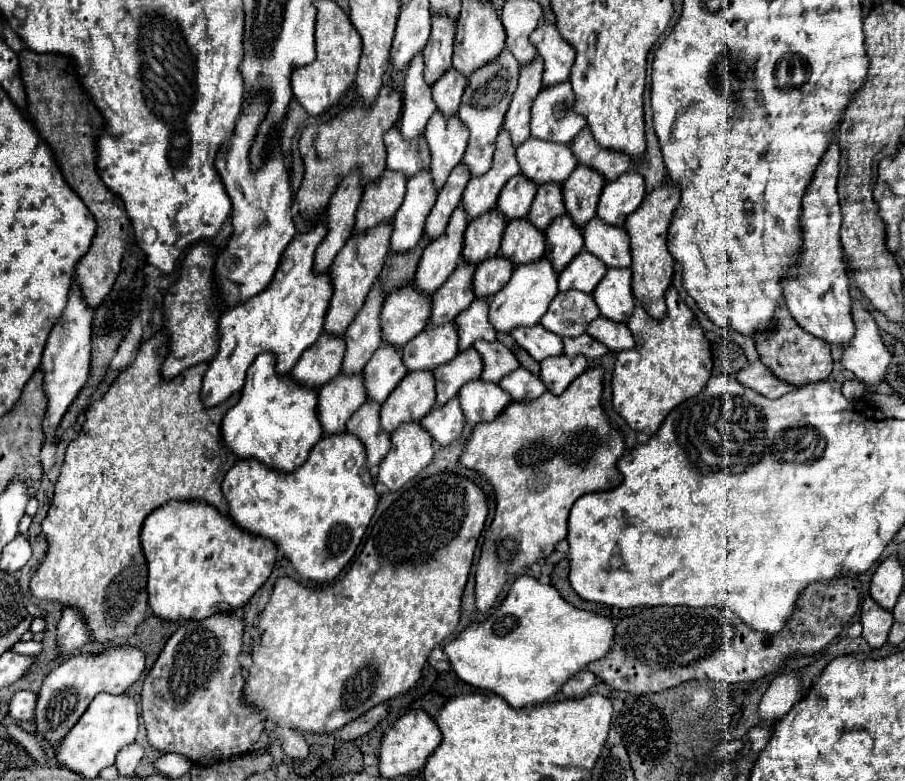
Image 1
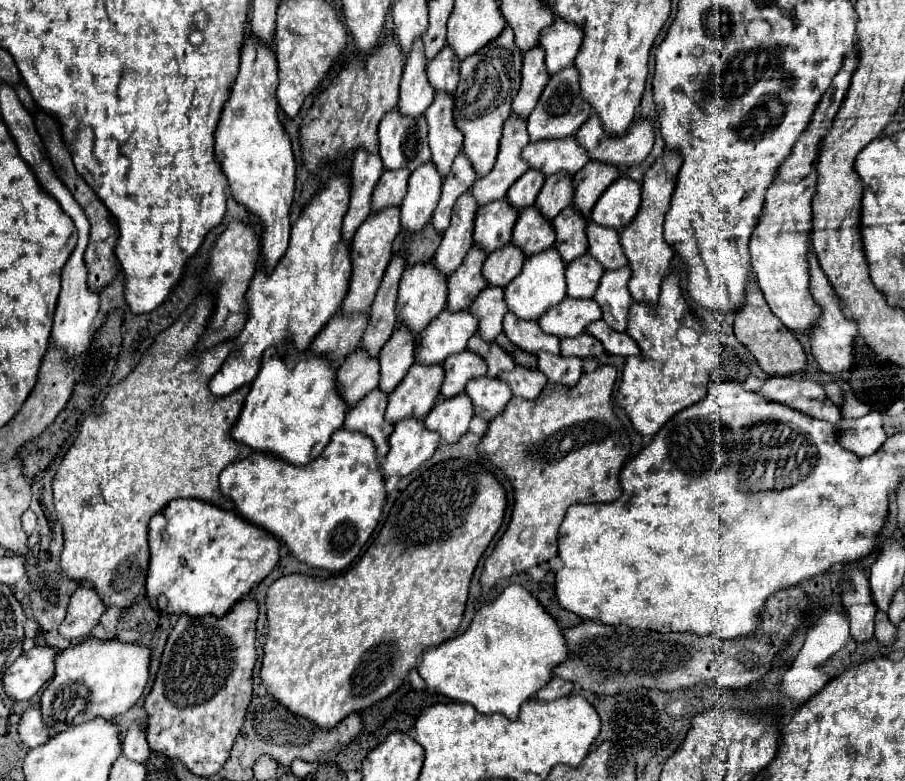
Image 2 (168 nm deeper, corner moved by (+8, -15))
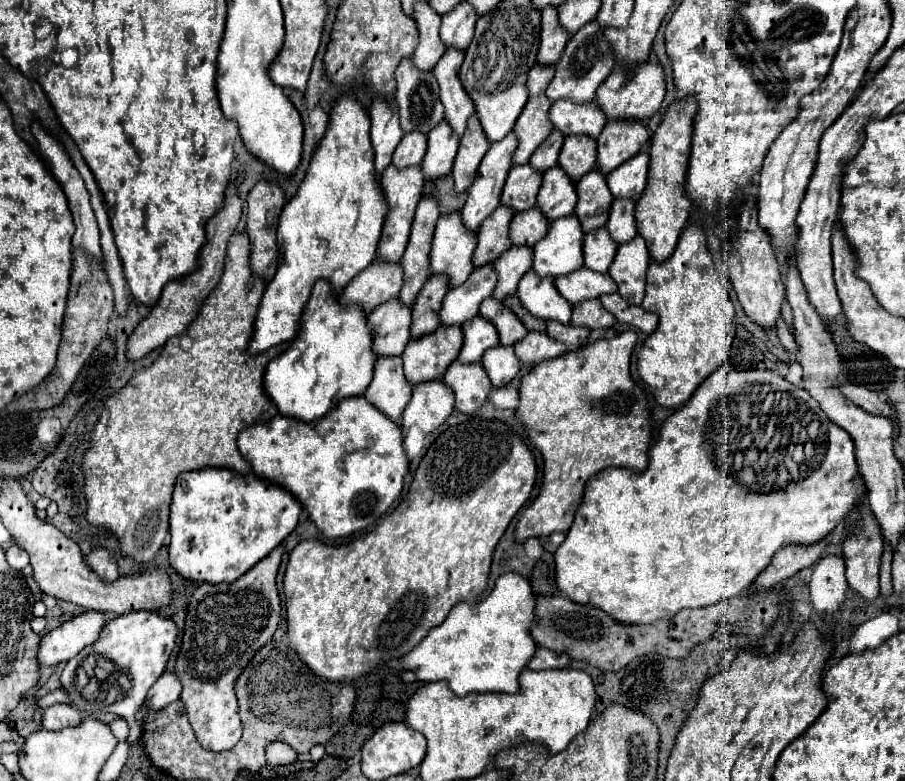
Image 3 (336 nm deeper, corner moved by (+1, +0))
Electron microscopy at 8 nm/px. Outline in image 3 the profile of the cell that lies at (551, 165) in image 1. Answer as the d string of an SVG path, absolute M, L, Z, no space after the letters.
M556 101L550 107L548 115L554 129L558 129L564 137L568 135L588 135L596 139L606 125L604 115L596 107L596 103L576 105L572 101Z

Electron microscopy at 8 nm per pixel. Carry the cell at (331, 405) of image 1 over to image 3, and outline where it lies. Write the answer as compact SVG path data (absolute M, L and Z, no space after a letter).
M394 297L368 315L368 325L372 329L372 351L376 359L398 357L410 341L410 307Z

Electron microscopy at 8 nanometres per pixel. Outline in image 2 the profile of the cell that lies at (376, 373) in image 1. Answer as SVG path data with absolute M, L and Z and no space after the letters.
M397 326L389 342L379 352L381 362L381 380L379 388L383 392L391 392L407 374L409 366L415 362L415 334L405 326Z

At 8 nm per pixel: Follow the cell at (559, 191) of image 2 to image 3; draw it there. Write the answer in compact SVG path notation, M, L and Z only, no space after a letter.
M572 135L564 139L558 167L576 183L580 177L590 173L592 165L596 167L596 141L586 135Z

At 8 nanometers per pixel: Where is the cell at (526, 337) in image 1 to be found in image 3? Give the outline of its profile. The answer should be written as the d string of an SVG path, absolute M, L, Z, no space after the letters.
M526 273L520 279L516 295L530 315L542 321L554 319L562 325L570 323L572 307L568 307L568 301L558 295L552 279L540 279L536 277L536 273Z

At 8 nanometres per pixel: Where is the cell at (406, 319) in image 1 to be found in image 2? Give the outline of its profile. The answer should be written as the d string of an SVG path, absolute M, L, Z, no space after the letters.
M433 262L413 264L403 272L399 284L399 298L397 298L397 318L403 324L409 324L409 330L419 334L439 312L447 306L447 276Z

